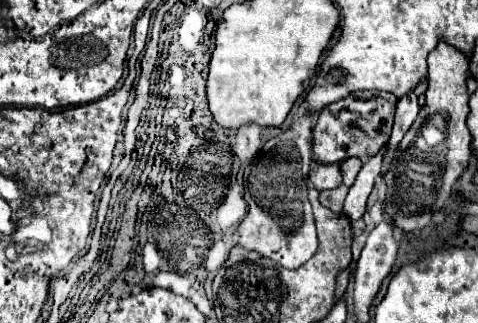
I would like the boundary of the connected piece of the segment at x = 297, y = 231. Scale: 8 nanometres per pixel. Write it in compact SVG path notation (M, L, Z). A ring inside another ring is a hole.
M314 113L302 115L288 131L266 141L244 169L248 215L238 227L238 245L276 259L286 269L298 269L316 253L318 239L308 201L308 169L312 161Z

